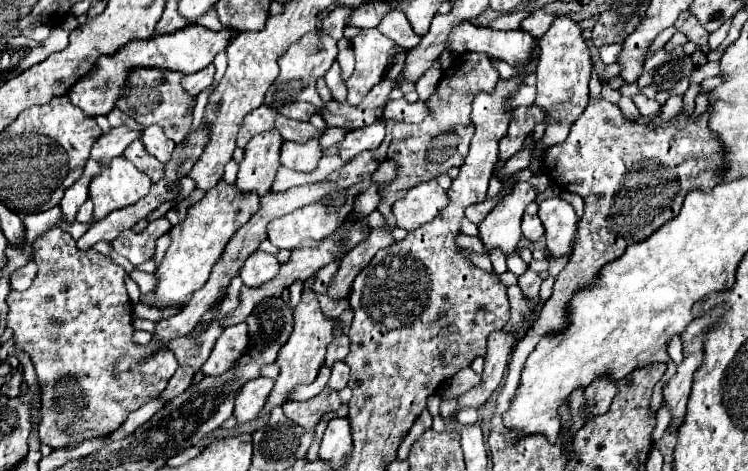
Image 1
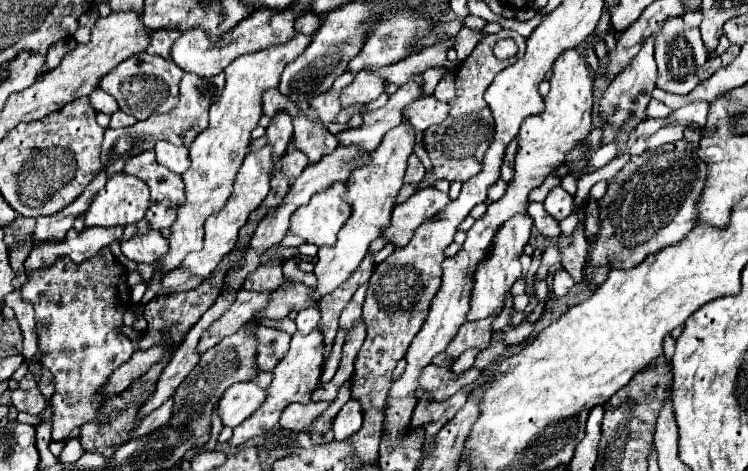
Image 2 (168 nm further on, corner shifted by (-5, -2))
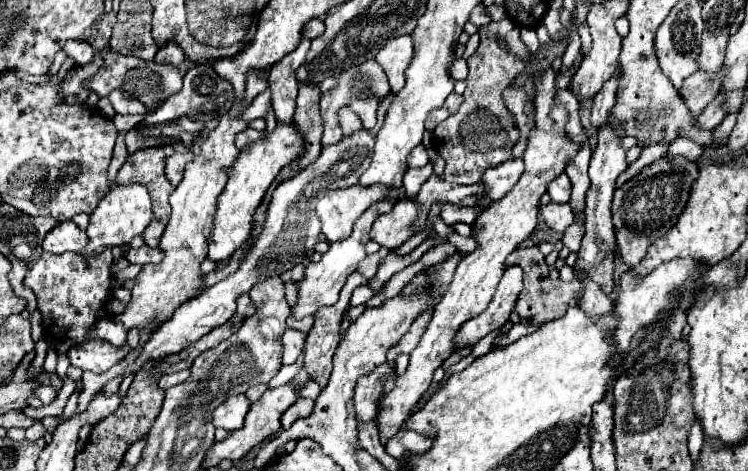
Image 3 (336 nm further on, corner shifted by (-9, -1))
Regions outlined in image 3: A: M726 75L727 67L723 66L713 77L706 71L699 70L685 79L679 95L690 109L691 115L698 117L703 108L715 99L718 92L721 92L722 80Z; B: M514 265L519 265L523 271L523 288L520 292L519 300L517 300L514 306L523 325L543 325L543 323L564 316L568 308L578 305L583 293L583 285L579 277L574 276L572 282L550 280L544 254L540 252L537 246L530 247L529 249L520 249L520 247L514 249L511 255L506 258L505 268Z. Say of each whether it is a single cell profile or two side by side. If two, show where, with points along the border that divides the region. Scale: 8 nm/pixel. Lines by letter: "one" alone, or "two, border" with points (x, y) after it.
A: one
B: one

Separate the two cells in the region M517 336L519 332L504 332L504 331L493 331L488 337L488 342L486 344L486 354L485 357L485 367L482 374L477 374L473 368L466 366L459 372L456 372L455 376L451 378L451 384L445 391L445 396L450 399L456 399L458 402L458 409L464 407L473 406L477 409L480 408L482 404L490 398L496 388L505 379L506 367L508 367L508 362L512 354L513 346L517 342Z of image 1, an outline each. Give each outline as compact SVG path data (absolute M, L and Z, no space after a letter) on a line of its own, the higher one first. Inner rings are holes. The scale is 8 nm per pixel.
M493 331L486 344L485 367L482 373L482 383L474 386L468 392L460 394L458 409L473 406L477 409L490 398L496 388L505 379L506 367L517 342L519 332Z
M466 366L451 378L451 384L445 391L445 396L450 399L458 399L460 394L468 392L474 386L482 383L482 374L477 374L473 368Z

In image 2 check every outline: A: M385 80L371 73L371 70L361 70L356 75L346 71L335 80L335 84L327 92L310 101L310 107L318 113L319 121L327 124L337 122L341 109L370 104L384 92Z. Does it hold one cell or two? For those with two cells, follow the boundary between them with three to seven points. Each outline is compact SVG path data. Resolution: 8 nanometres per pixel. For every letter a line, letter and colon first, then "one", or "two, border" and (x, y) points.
A: two, border (354, 75), (353, 79), (339, 93), (338, 99), (342, 108)

